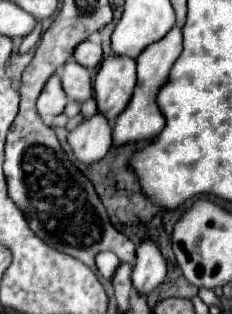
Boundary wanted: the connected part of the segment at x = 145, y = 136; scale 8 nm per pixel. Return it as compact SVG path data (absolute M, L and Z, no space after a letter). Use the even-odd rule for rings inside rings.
M172 27L166 37L162 37L158 43L152 43L150 47L146 47L146 51L142 51L142 55L136 59L138 83L136 83L134 95L132 95L126 111L122 111L122 115L118 115L118 119L114 123L112 147L122 147L126 143L138 143L138 141L152 141L154 137L158 137L162 133L162 129L166 127L166 117L162 115L160 107L156 105L156 97L158 97L160 89L166 85L170 69L180 53L182 53L182 31L178 27Z

